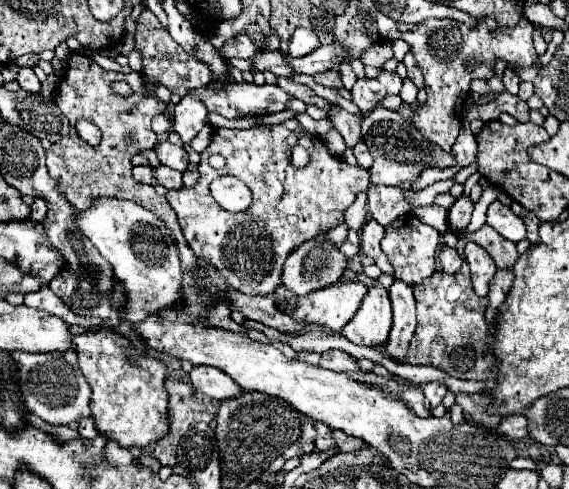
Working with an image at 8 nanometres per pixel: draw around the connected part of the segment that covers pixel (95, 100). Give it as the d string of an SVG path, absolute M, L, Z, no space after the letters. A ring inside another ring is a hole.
M72 52L68 56L68 70L66 70L64 78L58 82L54 100L72 126L70 126L68 136L60 138L58 142L54 142L48 148L48 152L46 152L48 154L48 172L58 182L60 192L70 200L70 204L76 210L86 210L86 206L90 206L90 202L94 198L132 200L132 202L144 206L146 210L154 212L166 224L166 228L172 230L174 242L178 242L180 266L184 272L200 266L202 262L196 258L196 254L190 250L190 246L186 246L186 238L178 226L178 216L174 214L174 208L168 204L168 200L158 196L154 186L134 182L134 178L130 174L132 156L138 154L140 150L154 148L158 144L158 138L152 132L150 122L156 114L166 110L166 104L162 100L158 100L156 94L146 92L140 74L138 72L130 72L130 74L106 72L90 56ZM112 80L126 80L134 92L128 98L116 96L110 88ZM78 118L92 120L102 130L102 140L96 148L86 144L78 136L78 132L74 128Z

